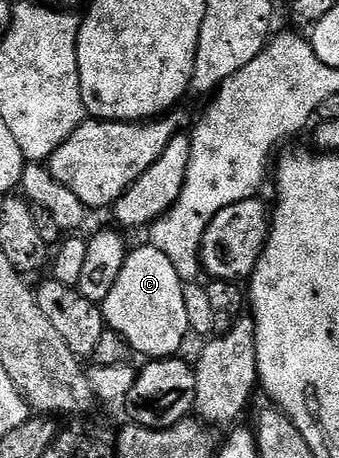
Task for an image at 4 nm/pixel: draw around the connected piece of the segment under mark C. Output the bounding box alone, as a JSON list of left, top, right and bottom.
[103,245,191,361]

